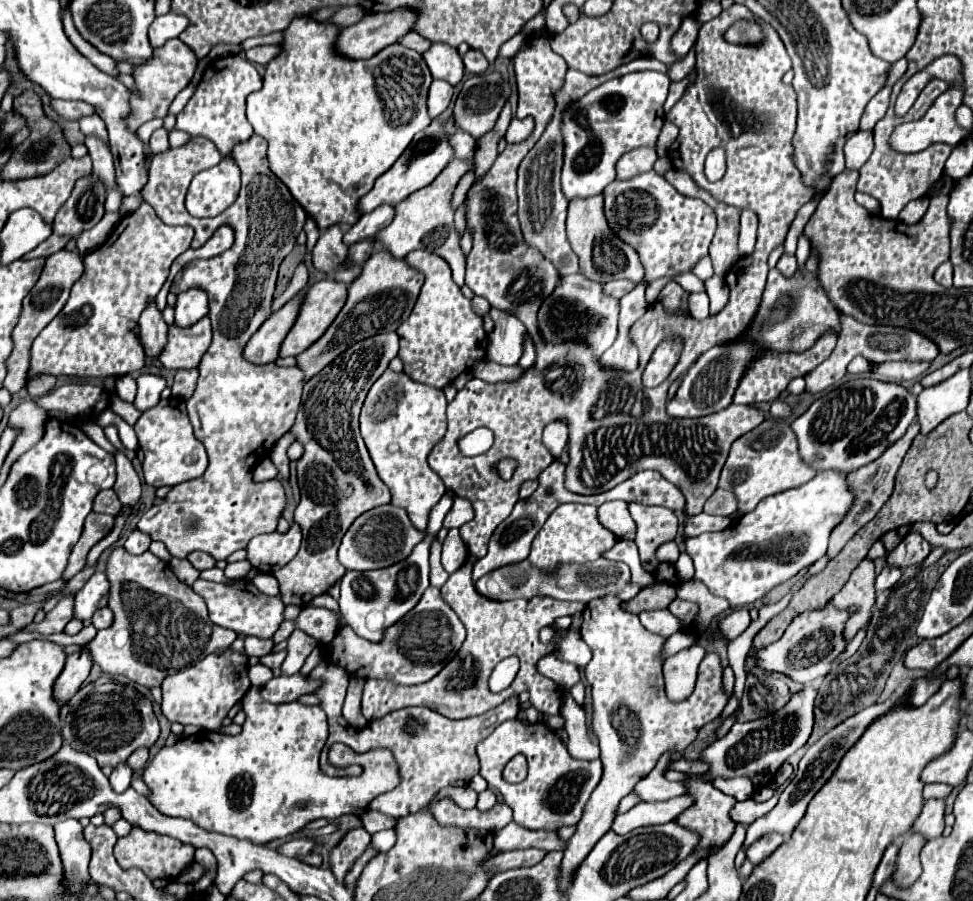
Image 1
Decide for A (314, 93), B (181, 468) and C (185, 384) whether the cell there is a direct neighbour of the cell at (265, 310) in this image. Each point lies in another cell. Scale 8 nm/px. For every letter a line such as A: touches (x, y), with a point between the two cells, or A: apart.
A: touches (276, 175)
B: touches (202, 445)
C: touches (195, 384)

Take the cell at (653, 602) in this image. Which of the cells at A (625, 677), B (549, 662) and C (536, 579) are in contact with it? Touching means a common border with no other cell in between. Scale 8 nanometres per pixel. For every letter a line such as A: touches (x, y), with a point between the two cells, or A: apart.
A: touches (627, 609)
B: apart
C: touches (633, 598)

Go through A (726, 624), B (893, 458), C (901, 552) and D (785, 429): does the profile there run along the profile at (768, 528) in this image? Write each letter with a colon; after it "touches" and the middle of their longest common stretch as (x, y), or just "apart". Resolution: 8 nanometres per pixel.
A: touches (739, 607)
B: touches (846, 514)
C: apart
D: touches (781, 491)

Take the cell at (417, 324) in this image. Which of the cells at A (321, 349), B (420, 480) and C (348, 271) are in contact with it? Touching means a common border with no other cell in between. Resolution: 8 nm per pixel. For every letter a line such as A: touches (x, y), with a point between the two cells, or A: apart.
A: touches (419, 291)
B: touches (420, 382)
C: apart

